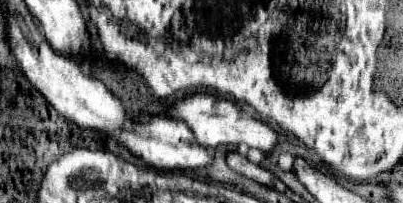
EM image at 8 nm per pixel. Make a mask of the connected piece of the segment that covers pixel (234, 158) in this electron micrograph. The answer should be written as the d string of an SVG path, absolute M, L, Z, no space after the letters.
M229 153L229 155L227 155L227 165L229 165L233 171L237 171L239 175L247 177L247 179L253 179L253 181L257 181L257 183L261 183L261 185L267 185L267 187L273 185L273 175L271 175L267 169L263 169L261 165L251 163L247 157L243 157L243 155L239 155L239 153Z

